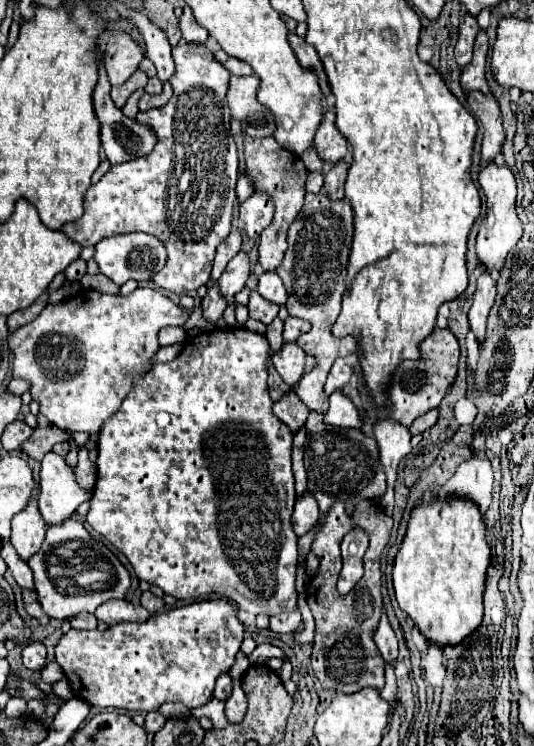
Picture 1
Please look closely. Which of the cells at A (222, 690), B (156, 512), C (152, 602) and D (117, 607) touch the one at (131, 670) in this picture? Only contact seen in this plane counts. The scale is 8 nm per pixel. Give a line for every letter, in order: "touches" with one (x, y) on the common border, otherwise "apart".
A: touches (216, 681)
B: touches (223, 597)
C: touches (158, 612)
D: touches (130, 622)

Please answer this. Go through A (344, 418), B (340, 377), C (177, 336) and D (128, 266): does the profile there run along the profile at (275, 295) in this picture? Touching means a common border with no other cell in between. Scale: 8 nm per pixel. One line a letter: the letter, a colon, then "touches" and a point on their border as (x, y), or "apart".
A: apart
B: apart
C: apart
D: apart

